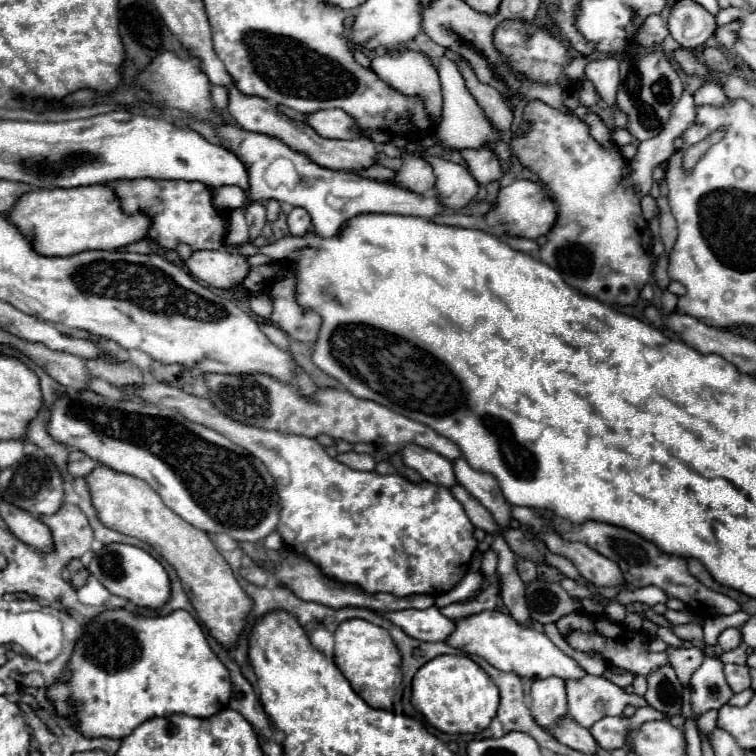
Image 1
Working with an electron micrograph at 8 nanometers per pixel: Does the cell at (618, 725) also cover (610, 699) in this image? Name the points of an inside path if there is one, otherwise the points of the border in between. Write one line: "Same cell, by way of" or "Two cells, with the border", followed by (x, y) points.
Two cells, with the border (590, 729), (591, 726), (593, 726), (595, 722), (601, 720), (601, 718), (623, 715)

